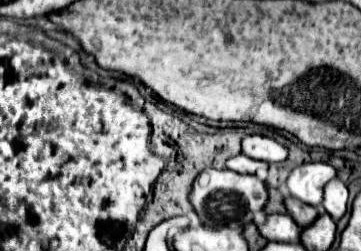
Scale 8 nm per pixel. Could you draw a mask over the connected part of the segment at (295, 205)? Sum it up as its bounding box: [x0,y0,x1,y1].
[284,196,318,228]

